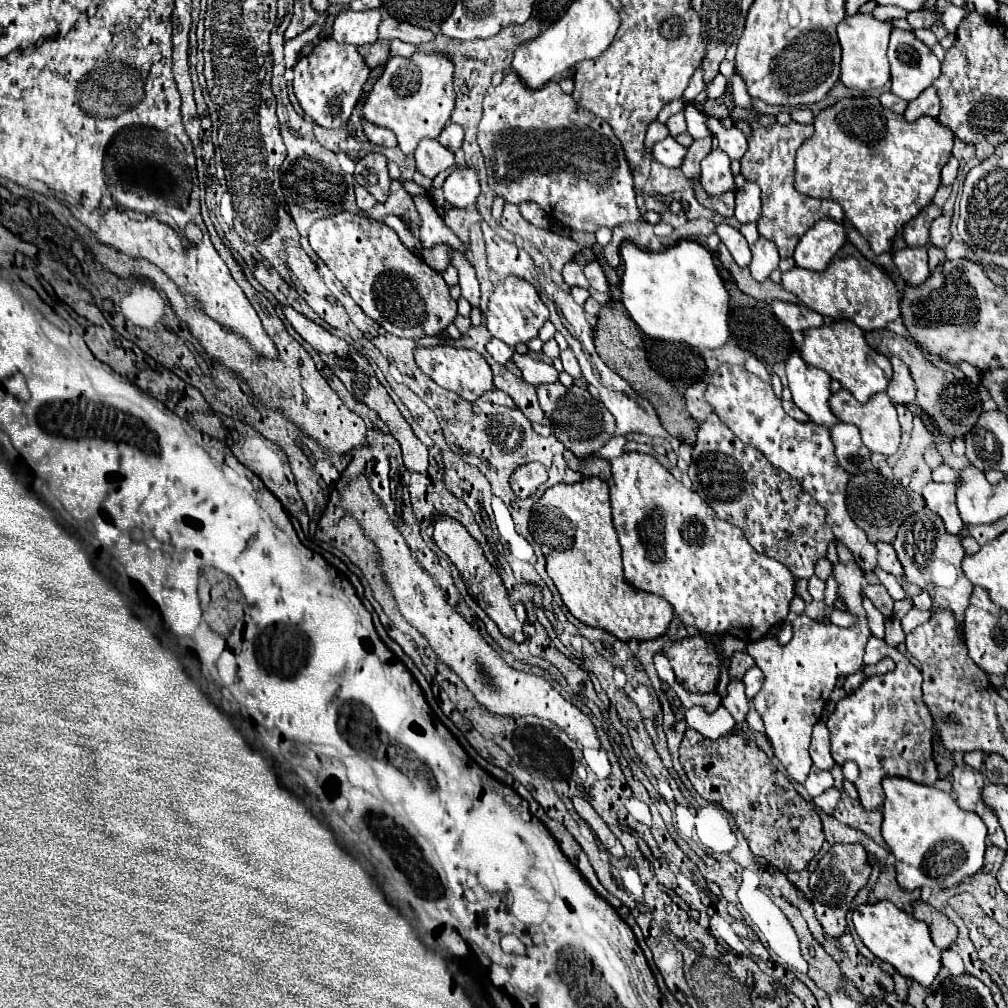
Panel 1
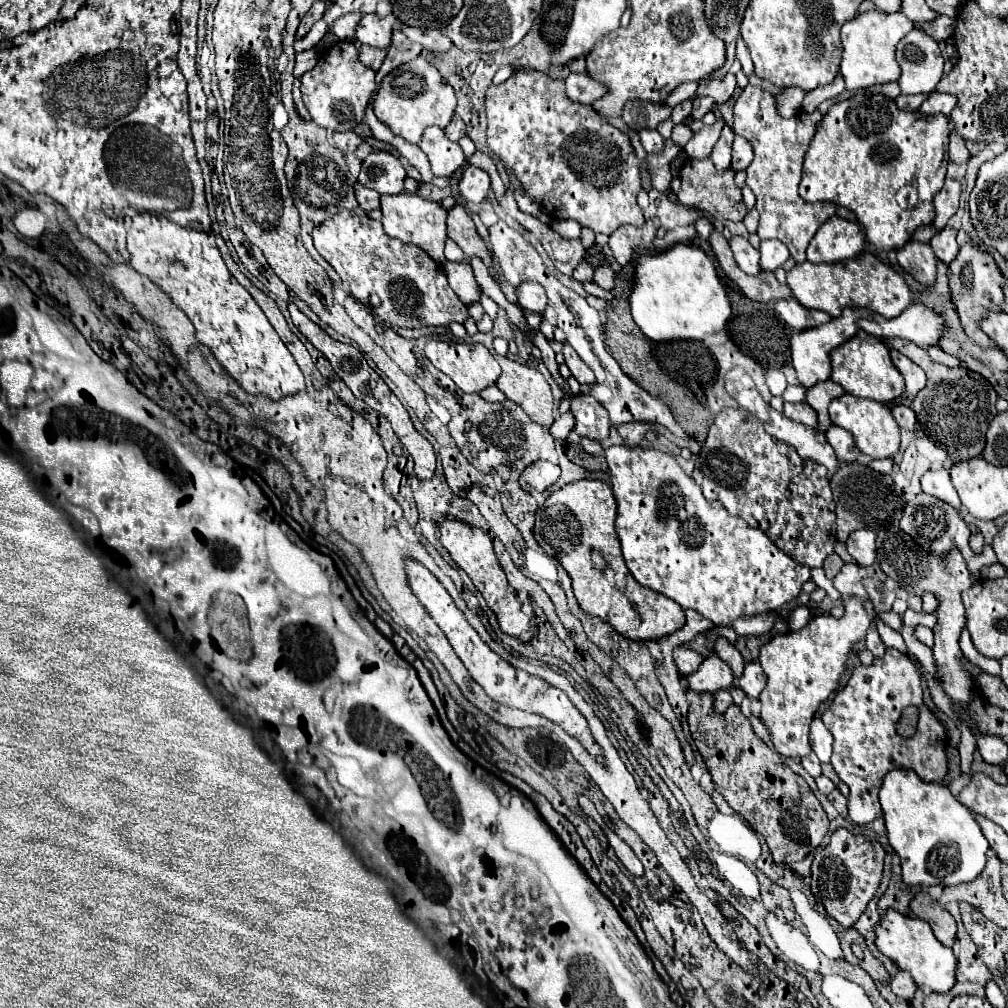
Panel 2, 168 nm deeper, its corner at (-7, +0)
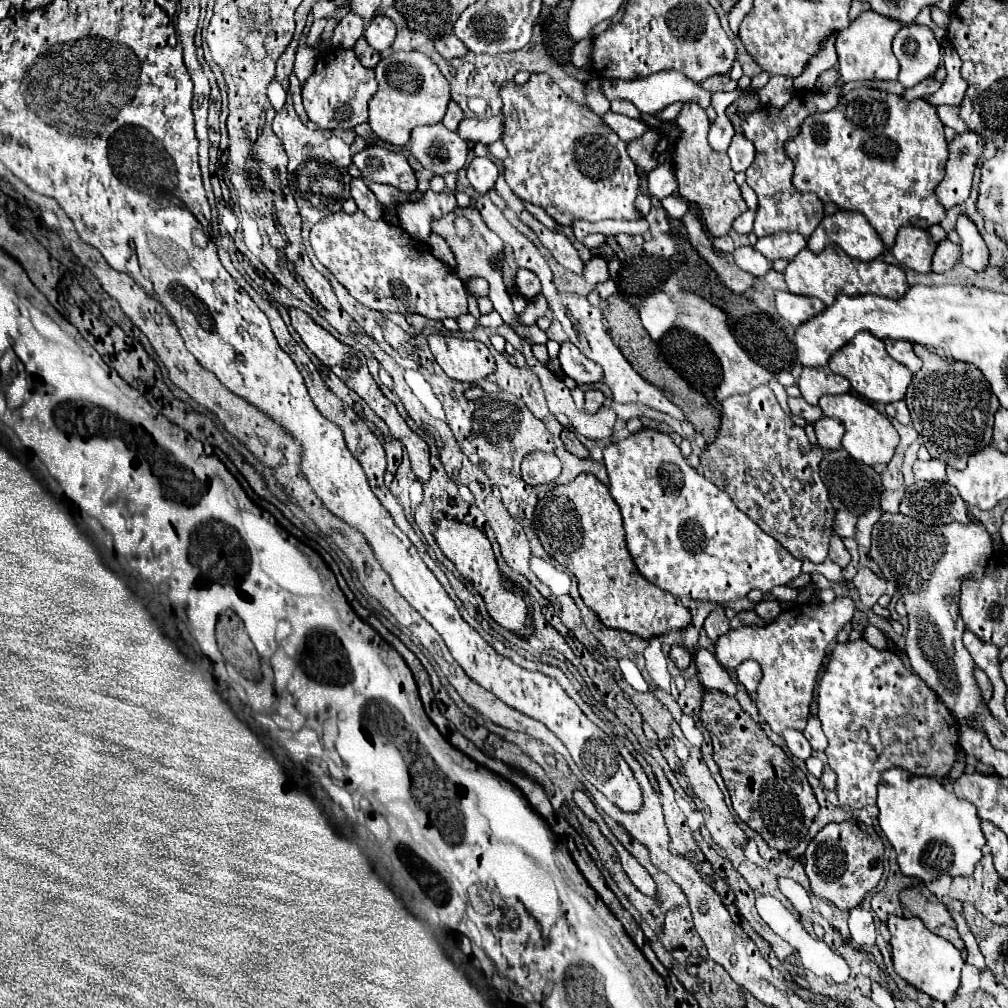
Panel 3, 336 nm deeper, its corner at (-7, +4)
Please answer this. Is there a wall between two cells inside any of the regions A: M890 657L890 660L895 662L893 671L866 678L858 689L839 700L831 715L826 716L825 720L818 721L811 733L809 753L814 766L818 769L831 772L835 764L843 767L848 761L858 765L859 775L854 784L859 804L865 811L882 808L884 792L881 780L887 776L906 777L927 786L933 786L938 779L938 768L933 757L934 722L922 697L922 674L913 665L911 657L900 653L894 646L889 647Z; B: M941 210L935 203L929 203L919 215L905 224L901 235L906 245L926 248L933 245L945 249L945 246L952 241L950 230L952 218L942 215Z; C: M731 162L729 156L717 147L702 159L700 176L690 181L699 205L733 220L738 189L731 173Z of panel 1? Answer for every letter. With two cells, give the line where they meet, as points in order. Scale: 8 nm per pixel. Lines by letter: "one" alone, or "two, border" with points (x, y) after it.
A: two, border (824, 720), (823, 722), (828, 728), (830, 754), (835, 763)
B: two, border (941, 214), (930, 224), (928, 233), (928, 242), (930, 244)
C: two, border (700, 176), (701, 187), (708, 194), (718, 195), (728, 191), (735, 194)

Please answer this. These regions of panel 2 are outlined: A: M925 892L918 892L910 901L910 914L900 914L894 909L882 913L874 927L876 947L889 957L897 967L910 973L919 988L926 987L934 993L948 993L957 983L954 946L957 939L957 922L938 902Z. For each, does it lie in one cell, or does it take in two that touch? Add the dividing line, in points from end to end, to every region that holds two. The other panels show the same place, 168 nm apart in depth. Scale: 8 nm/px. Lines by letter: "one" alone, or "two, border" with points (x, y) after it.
A: two, border (909, 914), (925, 920), (933, 934), (945, 946), (953, 948)

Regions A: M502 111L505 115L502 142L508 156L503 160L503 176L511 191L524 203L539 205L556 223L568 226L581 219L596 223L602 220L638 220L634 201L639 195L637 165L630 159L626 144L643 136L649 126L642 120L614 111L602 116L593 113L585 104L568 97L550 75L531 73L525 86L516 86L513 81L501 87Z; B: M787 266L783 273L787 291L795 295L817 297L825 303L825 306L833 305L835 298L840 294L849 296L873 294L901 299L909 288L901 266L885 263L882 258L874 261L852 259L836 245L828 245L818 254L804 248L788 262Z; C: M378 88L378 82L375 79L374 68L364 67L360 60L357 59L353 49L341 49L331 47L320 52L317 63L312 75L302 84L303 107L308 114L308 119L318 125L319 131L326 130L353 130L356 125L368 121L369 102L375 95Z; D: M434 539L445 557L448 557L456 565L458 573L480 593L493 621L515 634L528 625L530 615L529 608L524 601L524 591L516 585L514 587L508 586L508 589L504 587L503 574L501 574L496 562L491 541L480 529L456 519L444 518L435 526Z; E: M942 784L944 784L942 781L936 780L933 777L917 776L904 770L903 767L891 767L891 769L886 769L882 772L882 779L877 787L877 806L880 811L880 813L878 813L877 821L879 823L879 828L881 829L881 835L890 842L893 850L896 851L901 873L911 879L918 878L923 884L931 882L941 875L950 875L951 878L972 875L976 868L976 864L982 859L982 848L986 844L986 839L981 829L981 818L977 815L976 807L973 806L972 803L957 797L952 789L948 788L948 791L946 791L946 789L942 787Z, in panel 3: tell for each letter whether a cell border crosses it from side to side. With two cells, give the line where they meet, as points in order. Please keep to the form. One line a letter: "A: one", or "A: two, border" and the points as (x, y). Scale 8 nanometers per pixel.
A: two, border (600, 117), (599, 119), (605, 125), (626, 142)
B: one
C: one
D: one
E: one

